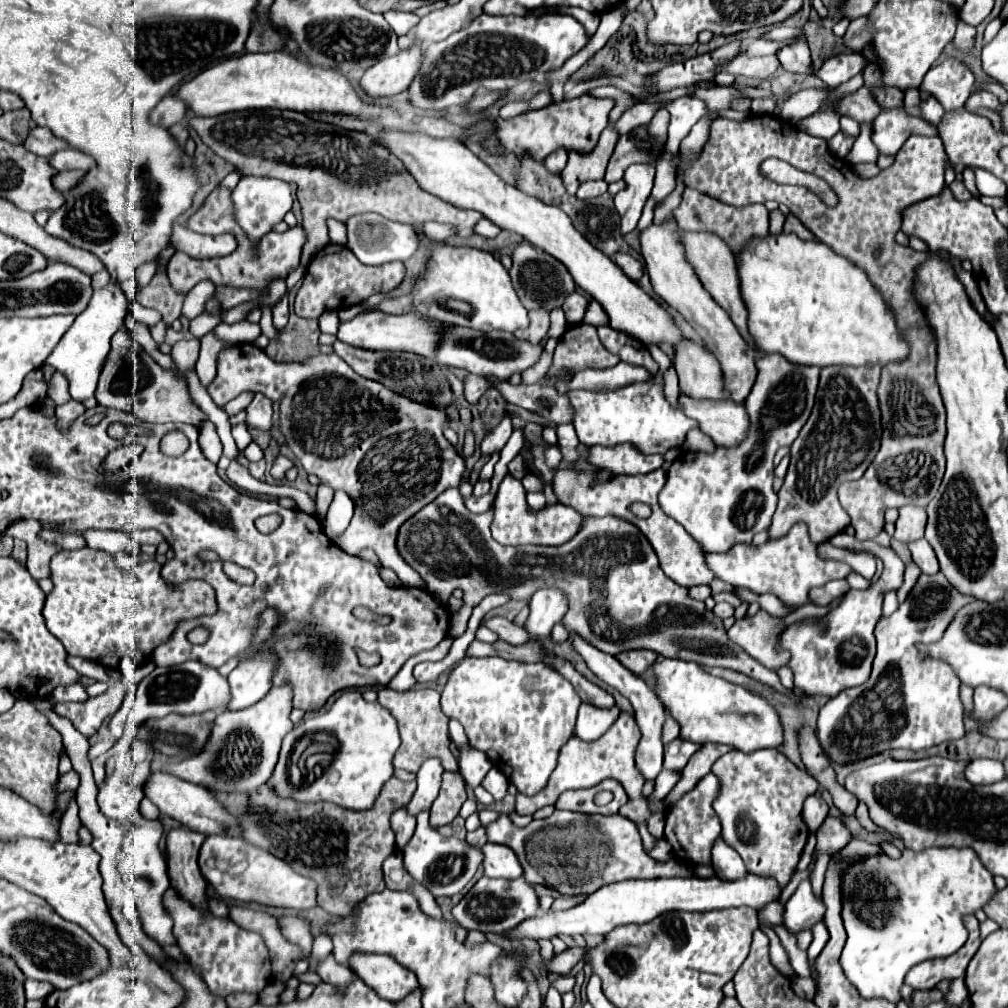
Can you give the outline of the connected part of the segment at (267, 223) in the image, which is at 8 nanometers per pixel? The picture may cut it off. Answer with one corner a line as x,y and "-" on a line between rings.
241,177
241,181
233,189
237,221
253,241
269,233
271,227
285,217
285,213
289,211
289,199
293,199
291,185
281,179
271,179
271,177

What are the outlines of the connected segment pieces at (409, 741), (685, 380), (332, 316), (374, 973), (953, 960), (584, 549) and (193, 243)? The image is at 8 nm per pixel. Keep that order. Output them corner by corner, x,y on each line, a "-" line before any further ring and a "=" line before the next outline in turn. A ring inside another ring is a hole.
381,689
379,701
385,709
391,711
391,715
397,719
399,733
401,733
401,747
395,753
393,765
407,769
407,771
417,771
429,757
437,757
443,765
445,771
457,771
459,765
449,751
451,737
449,737
449,717
441,711
441,693
435,689
419,689
419,691
407,691
407,693
395,693
391,689
=
689,339
675,349
675,371
683,395
693,399
729,399
729,391
723,389
719,361
699,343
=
325,311
325,313
319,317
319,323
325,323
325,325
327,325
327,333
335,335
335,333
337,333
337,325
339,325
337,311
-
333,329
335,329
335,331
333,331
=
357,953
353,955
353,961
349,961
349,967
357,971
361,981
389,1001
403,1001
409,993
413,993
413,989
419,987
415,973
393,961
393,957
=
975,915
965,917
963,923
969,931
967,943
949,957
931,959
931,961
923,961
923,963
915,965
905,977
907,985
911,985
913,989
933,989
941,981
965,977
965,969
967,969
969,961
973,959
973,955
977,953
977,949
981,945
981,937
979,937
979,921
975,919
=
447,489
445,493
441,493
441,497
431,501
431,505
425,505
425,509
421,509
417,515
409,517
409,521
405,521
405,525
401,525
397,533
397,549
401,551
401,557
427,581
429,593
441,605
447,603
453,589
463,589
465,617
455,617
459,625
451,625
451,637
459,637
465,631
465,621
469,619
471,609
489,593
509,593
513,599
529,601
531,595
541,587
559,587
569,595
569,611
563,617
563,625
609,655
619,655
631,649
651,649
663,657
697,661
701,667
733,669
781,693
791,693
779,683
775,671
763,667
759,661
749,657
743,649
727,639
723,623
715,619
711,611
705,611
705,603
689,599
685,587
675,585
673,581
669,581
669,577
665,577
651,543
645,535
639,533
633,523
621,517
583,517
579,533
559,547
505,547
493,541
491,521
493,515
487,513
471,515
463,505
459,489
=
179,225
173,227
173,247
191,257
203,259
203,257
223,257
229,255
237,249
237,241
233,233
223,233
223,235
199,235
189,229
183,229

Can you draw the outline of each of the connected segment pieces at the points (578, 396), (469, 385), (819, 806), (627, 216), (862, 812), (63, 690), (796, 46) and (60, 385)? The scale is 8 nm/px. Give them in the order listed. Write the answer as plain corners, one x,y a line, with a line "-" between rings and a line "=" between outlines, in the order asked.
658,345
647,346
653,358
662,358
659,371
649,381
637,381
615,391
573,390
568,393
573,405
573,427
583,445
615,447
631,443
639,453
667,453
673,447
683,447
691,429
697,429
697,421
685,417
681,405
675,407
665,397
665,371
671,367
668,356
=
467,375
465,379
465,399
475,405
479,401
479,397
489,389
489,381
485,381
483,377
477,377
477,375
=
811,795
809,799
805,799
803,803
803,821
807,823
809,831
817,831
821,827
821,823
827,817
827,803
815,795
=
653,163
629,165
625,169
623,181
627,183
627,187
625,187
625,191
619,191
615,195
615,207
621,215
621,233
623,235
635,231
643,205
653,189
653,177
655,177
=
859,801
855,815
857,815
859,823
861,823
865,829
869,829
869,831
875,831
875,833
885,833
881,827
877,827
877,825
871,821
871,817
869,817
869,809
867,809
867,805
865,805
863,801
=
81,683
77,685
63,685
53,691
53,697
49,697
51,703
65,703
65,701
83,701
87,699
85,687
=
795,37
789,45
785,45
779,53
777,53
781,65
787,71
793,73
811,73
811,57
809,57
809,45
803,37
=
55,373
51,379
51,387
47,391
47,397
55,401
55,405
63,405
71,401
69,389
67,389
67,379
61,373

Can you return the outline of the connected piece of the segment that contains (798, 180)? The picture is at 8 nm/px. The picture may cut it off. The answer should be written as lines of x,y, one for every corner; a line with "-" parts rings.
768,158
761,163
761,175
775,181
775,183
781,183
781,185
805,185
809,187
811,191
815,191
827,205
835,205
837,203
837,197
835,193
827,187
827,183
811,173
805,173
805,171
799,171
795,167
791,167
789,163
777,159

